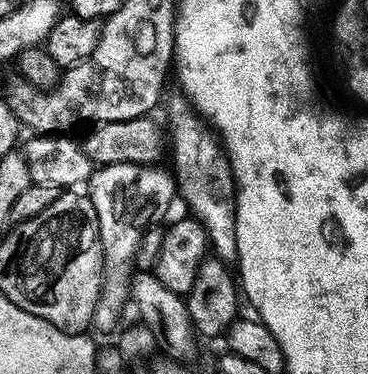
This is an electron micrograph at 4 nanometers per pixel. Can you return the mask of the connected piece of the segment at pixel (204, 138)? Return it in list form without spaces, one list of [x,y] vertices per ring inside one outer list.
[[[179,99],[167,107],[170,116],[170,133],[174,136],[174,169],[172,176],[176,182],[176,193],[179,198],[186,200],[189,216],[193,217],[204,227],[206,239],[213,256],[227,263],[237,262],[238,248],[236,247],[236,207],[234,206],[234,173],[230,170],[230,159],[222,148],[219,138],[212,132],[211,126],[194,112],[189,101]]]

